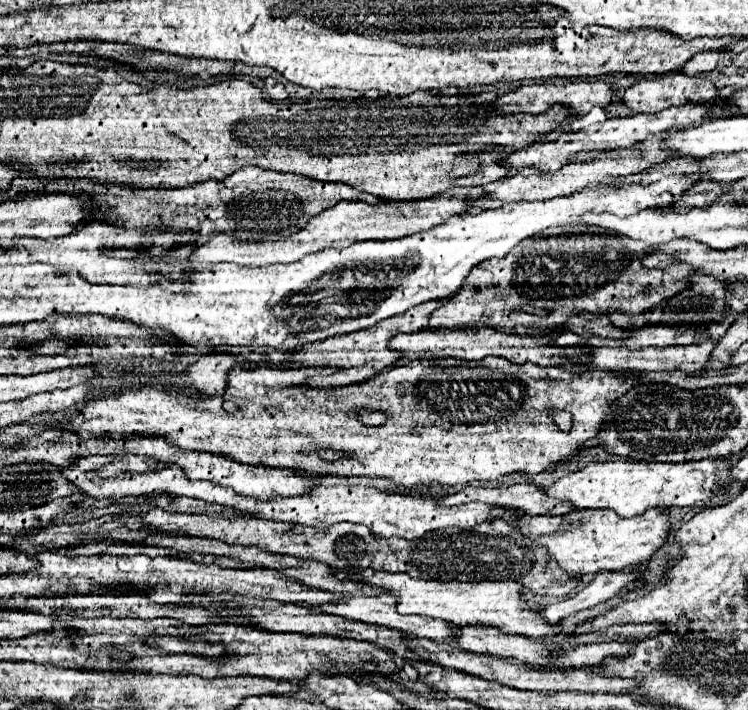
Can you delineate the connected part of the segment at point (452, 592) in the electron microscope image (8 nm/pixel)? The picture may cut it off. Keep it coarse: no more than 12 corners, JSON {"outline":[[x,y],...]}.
{"outline":[[361,570],[401,614],[553,638],[521,584],[437,582]]}

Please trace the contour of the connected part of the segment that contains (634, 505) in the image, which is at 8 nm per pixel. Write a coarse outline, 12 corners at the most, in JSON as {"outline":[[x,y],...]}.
{"outline":[[723,457],[589,464],[545,494],[621,518],[693,506]]}

